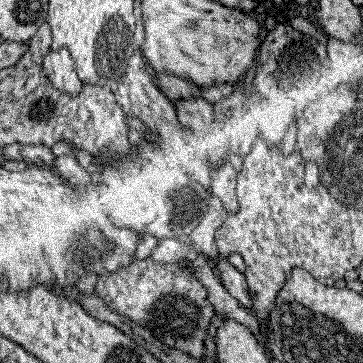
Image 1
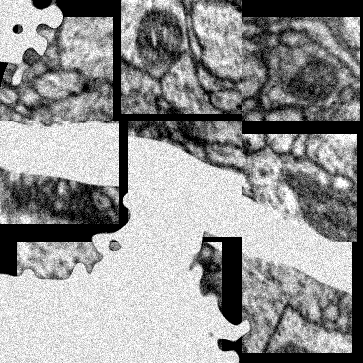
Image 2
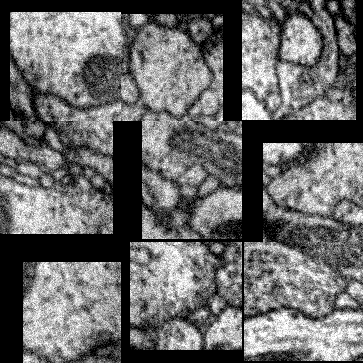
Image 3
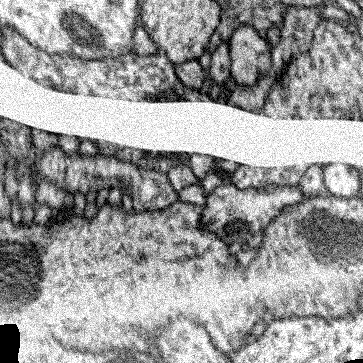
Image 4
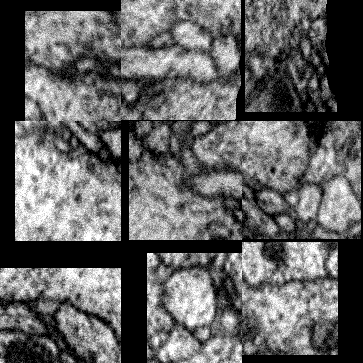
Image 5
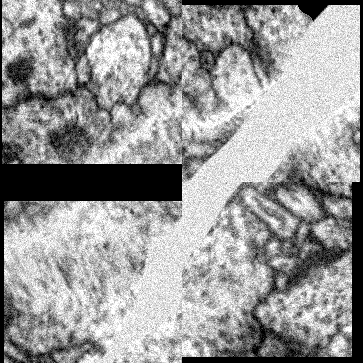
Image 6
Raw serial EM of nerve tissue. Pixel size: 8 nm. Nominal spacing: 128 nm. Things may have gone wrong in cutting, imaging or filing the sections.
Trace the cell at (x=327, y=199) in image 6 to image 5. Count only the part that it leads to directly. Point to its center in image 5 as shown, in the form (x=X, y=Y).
(x=225, y=49)

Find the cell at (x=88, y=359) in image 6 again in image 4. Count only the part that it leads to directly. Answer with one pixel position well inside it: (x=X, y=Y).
(x=189, y=349)

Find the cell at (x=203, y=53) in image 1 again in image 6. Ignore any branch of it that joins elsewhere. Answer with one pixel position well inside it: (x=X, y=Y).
(x=120, y=56)

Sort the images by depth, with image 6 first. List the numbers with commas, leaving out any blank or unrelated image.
6, 5, 4, 3, 2, 1

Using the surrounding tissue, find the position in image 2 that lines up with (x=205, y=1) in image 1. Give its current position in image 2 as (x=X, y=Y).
(x=219, y=11)

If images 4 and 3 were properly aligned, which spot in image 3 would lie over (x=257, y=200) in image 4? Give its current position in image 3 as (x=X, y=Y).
(x=279, y=220)

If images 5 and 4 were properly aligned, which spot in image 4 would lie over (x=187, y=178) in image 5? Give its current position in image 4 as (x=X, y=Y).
(x=230, y=207)

